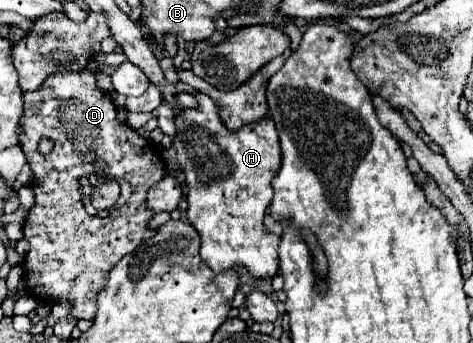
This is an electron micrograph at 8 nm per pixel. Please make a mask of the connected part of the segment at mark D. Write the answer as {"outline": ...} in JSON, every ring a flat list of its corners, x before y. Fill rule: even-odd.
{"outline":[[57,70,43,82,43,86,39,86,39,90,27,92,19,126,21,126,19,146,23,148,25,158,33,170,31,188,35,190,35,206,29,210,29,216,23,224,25,240,31,244,31,250,25,256,25,282,27,282,29,294,31,296,35,294,39,298,49,298,49,300,69,298,73,302,71,316,93,320,97,312,97,294,107,286,109,270,125,254,131,254,133,250,137,250,141,242,145,242,155,234,155,230,147,226,149,220,153,220,155,216,155,212,147,208,147,192,165,174,165,162,149,140,141,138,127,124,119,124,117,108,111,96,97,88,95,74,91,74,89,70,75,70,75,72],[41,138,47,138,53,142,53,150,45,156,37,152],[97,156,105,158,107,162,117,162,119,178,133,178,133,194,129,202,121,208,111,210,103,218,87,214,85,204,81,202,81,190,79,190,81,176,95,172,93,164]]}

